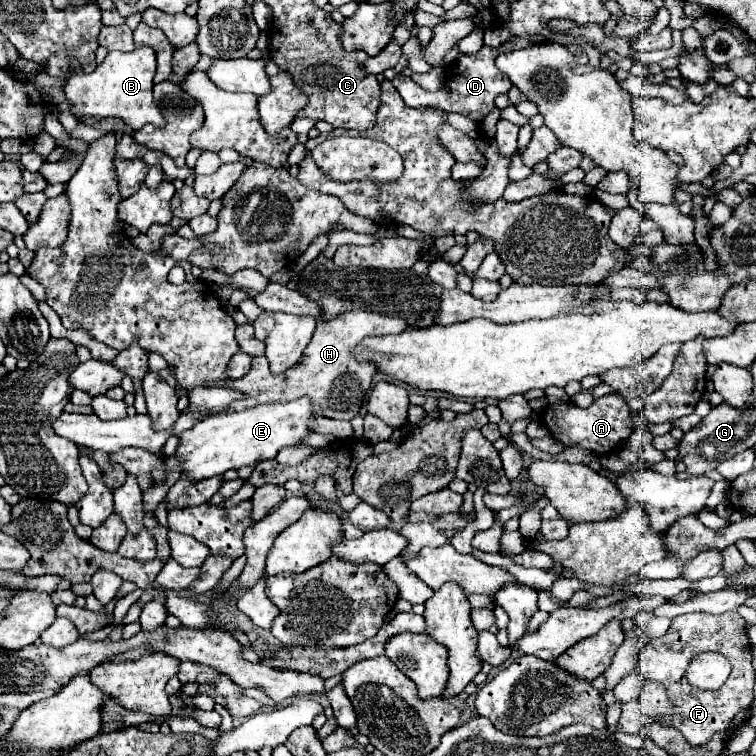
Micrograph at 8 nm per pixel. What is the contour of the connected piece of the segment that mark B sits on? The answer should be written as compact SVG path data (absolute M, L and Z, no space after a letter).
M140 46L132 52L108 52L102 64L96 66L90 74L74 74L66 82L64 94L74 104L74 116L94 116L94 118L122 118L130 128L140 130L144 124L160 126L164 124L162 114L158 112L152 100L152 86L154 86L154 48Z

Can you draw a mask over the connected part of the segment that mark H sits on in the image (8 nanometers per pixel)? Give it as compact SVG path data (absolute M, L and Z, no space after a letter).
M350 310L342 316L318 322L316 332L306 346L298 364L282 372L282 376L272 376L268 368L268 360L264 356L254 358L252 370L240 380L228 380L226 384L234 384L246 392L246 400L238 400L230 406L230 410L250 408L254 404L274 404L274 402L290 402L302 396L310 396L314 400L314 414L324 418L338 418L338 420L352 420L370 390L372 376L376 374L376 364L370 360L356 360L356 346L368 336L382 336L382 334L400 334L408 330L408 322L394 316L382 316L376 312L364 310Z

